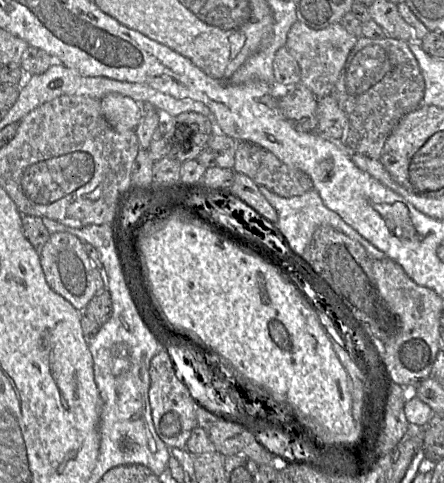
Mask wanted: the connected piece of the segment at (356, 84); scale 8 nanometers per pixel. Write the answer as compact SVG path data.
M359 37L330 94L337 100L348 119L347 132L340 143L351 153L380 159L385 142L398 123L408 113L423 105L424 92L425 80L408 42L391 37Z

